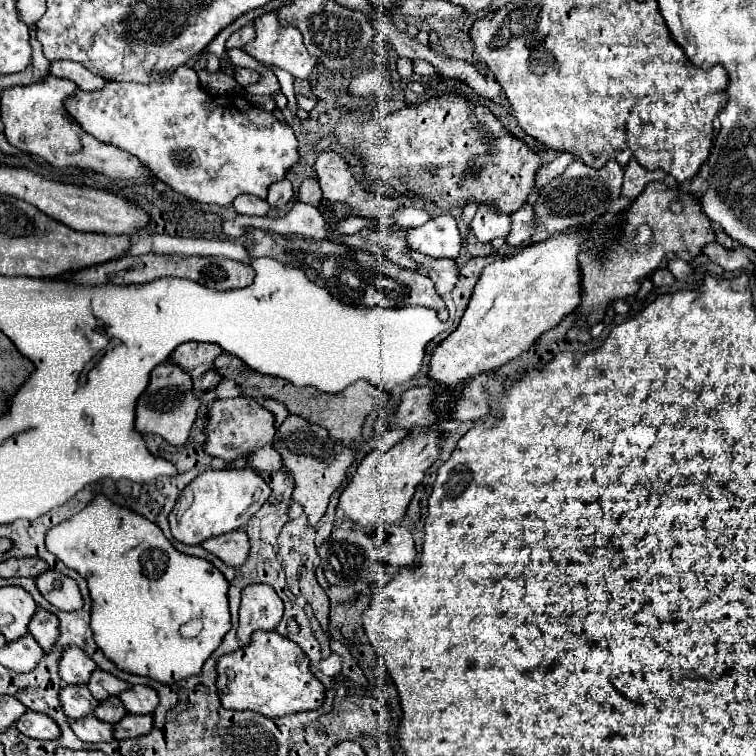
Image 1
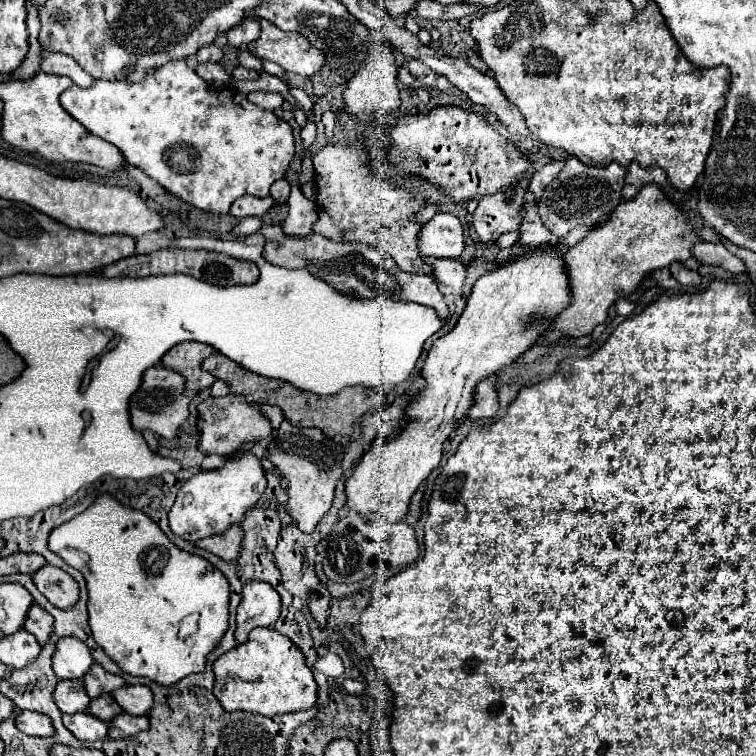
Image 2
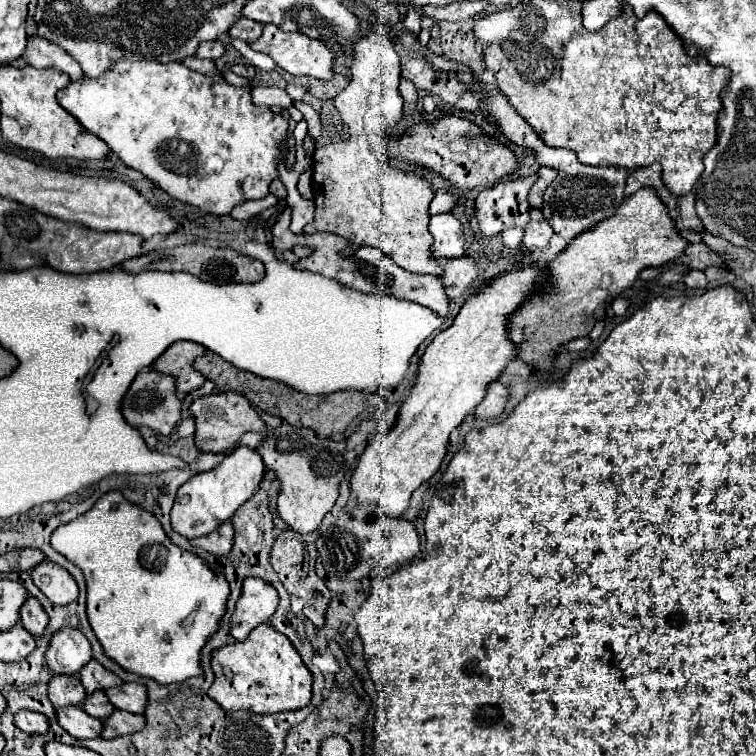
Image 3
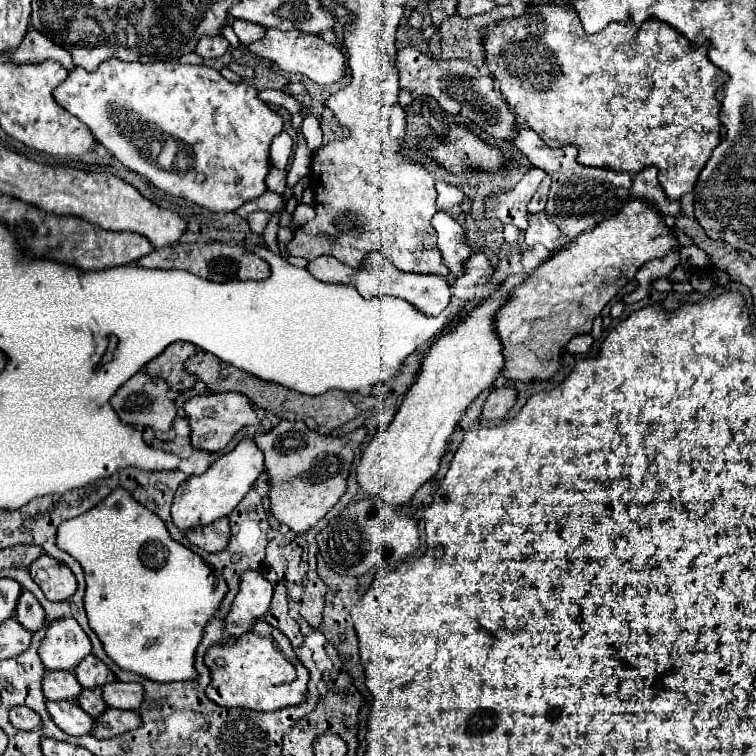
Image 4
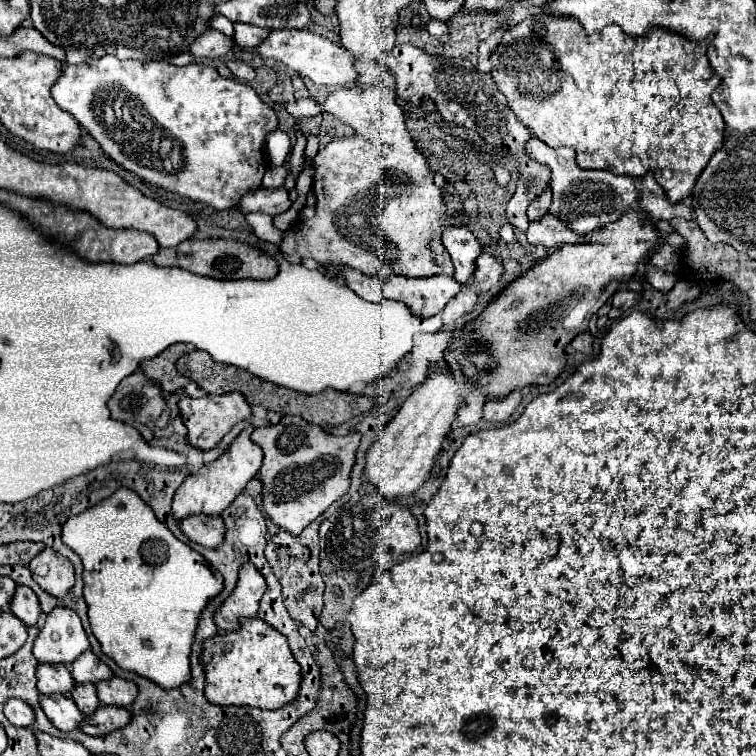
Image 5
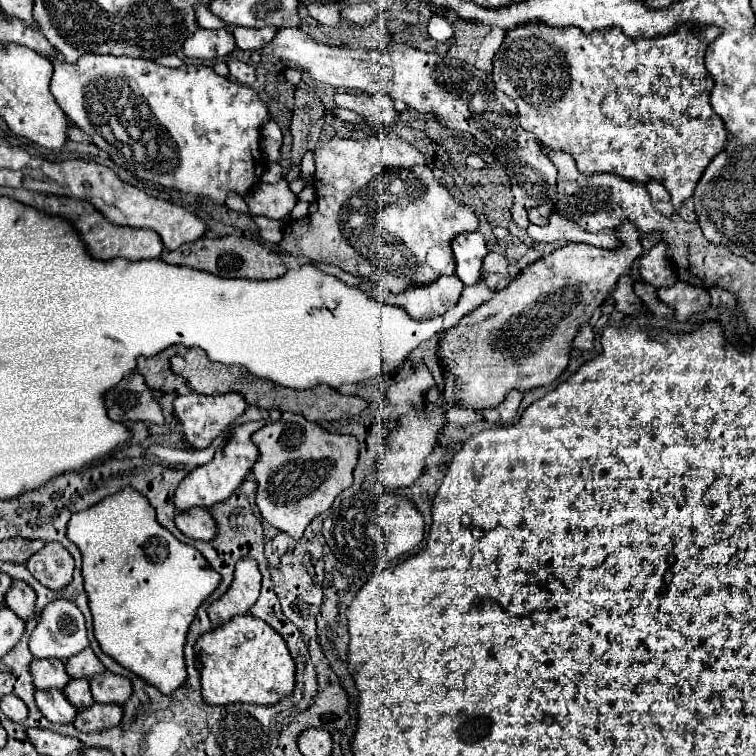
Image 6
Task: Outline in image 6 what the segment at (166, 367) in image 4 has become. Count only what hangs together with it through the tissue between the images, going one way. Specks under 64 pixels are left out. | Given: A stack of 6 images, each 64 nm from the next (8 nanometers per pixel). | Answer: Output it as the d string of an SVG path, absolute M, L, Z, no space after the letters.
M166 348L152 358L140 356L136 362L136 370L144 376L146 384L160 392L174 392L176 386L184 384L184 380L170 370L170 356L176 354L176 348Z

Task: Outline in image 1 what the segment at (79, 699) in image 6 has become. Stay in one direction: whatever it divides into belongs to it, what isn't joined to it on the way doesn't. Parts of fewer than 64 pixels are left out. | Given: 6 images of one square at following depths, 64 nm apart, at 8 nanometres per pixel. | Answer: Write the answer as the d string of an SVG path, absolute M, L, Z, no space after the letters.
M112 696L112 698L106 698L104 702L100 702L94 710L94 716L100 718L100 720L108 722L108 724L116 724L126 716L126 708L122 706L120 698Z

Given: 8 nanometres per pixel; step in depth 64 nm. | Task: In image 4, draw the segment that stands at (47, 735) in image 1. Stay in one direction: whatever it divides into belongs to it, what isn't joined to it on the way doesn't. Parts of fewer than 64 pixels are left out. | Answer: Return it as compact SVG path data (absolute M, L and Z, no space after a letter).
M14 706L14 708L10 708L8 718L20 730L34 730L34 728L40 728L40 724L42 724L38 714L34 710L30 710L28 706Z

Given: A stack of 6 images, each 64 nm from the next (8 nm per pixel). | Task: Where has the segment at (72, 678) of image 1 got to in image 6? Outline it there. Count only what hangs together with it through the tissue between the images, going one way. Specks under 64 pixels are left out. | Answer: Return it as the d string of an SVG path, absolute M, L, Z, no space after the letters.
M52 600L40 614L38 624L34 628L34 632L30 634L28 640L30 652L36 658L60 658L66 660L74 654L78 654L80 650L84 650L88 646L88 638L86 638L86 624L84 624L84 614L80 612L80 608L72 602L72 600Z

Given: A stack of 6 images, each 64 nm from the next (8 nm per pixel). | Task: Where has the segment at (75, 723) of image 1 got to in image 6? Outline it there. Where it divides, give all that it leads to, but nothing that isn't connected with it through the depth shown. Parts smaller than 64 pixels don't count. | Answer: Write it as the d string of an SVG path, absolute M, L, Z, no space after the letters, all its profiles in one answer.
M36 690L34 692L38 710L56 724L72 722L76 708L66 700L66 696L60 690Z

